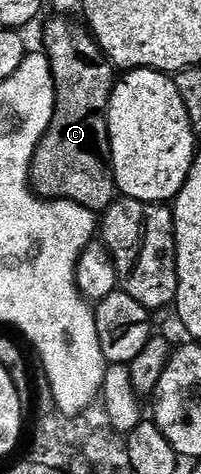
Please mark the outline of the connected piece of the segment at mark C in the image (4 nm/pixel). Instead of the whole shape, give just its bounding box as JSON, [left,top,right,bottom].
[30,18,118,214]

